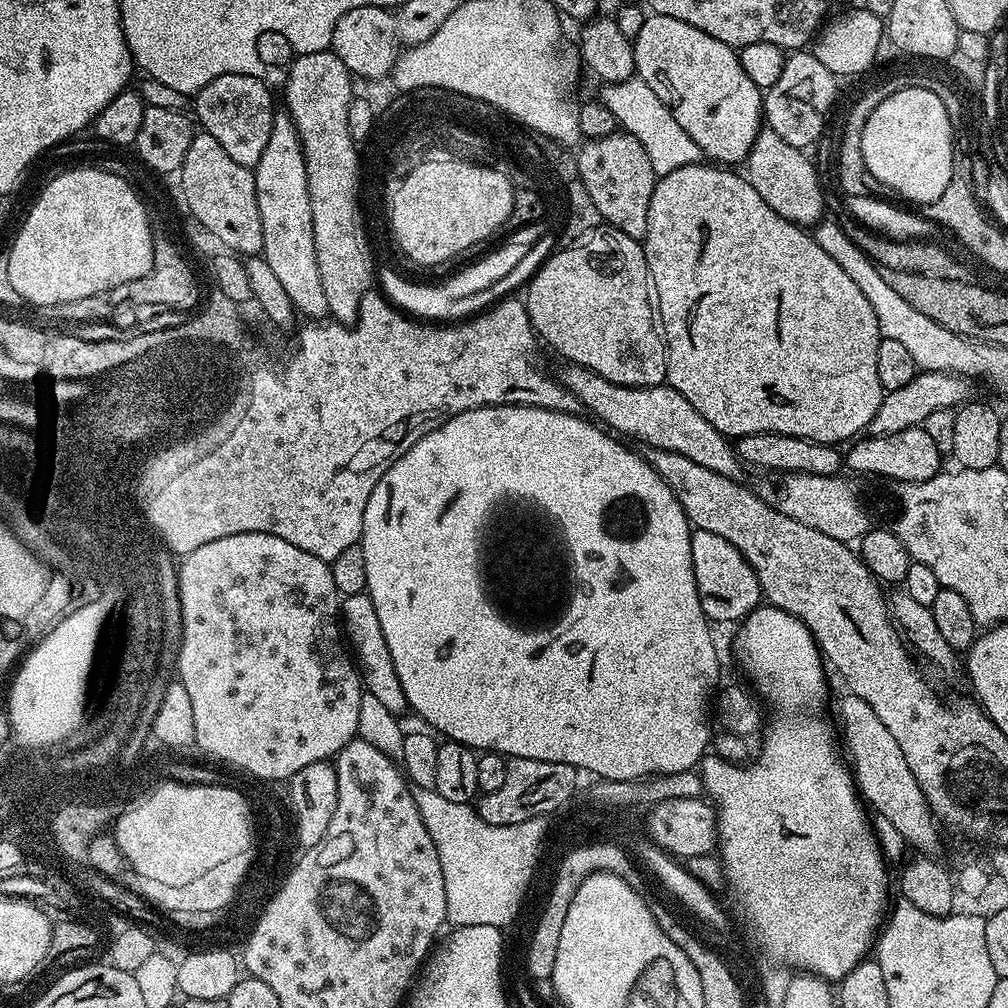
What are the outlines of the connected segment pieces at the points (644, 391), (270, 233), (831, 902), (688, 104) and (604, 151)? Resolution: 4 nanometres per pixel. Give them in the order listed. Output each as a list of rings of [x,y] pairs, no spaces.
[[[565,363],[563,367],[558,372],[560,385],[578,398],[581,409],[589,408],[593,412],[591,415],[605,429],[634,436],[651,449],[661,448],[682,454],[682,458],[690,458],[690,462],[698,462],[698,466],[706,466],[706,470],[714,470],[714,474],[722,474],[731,480],[741,479],[742,461],[729,437],[710,426],[710,422],[706,422],[706,418],[702,418],[702,414],[698,414],[698,410],[694,410],[694,406],[690,406],[690,402],[686,402],[686,398],[666,382],[649,388],[627,388],[606,382],[606,378],[594,374],[594,370],[586,366]]]
[[[276,114],[270,140],[261,160],[254,167],[258,210],[262,214],[262,257],[286,290],[295,311],[312,322],[329,315],[322,274],[318,274],[318,254],[314,250],[314,222],[310,214],[310,194],[304,151],[291,116]]]
[[[771,606],[756,608],[739,621],[736,630],[736,656],[740,659],[741,666],[752,675],[753,682],[772,696],[774,702],[772,708],[776,713],[772,716],[772,725],[768,729],[766,729],[767,727],[763,729],[764,745],[761,746],[760,753],[758,751],[755,753],[751,762],[732,763],[715,754],[708,754],[698,765],[707,799],[711,801],[716,810],[718,859],[724,868],[724,883],[727,891],[729,893],[732,891],[732,896],[736,899],[736,904],[740,907],[745,922],[748,923],[750,933],[758,938],[766,938],[768,949],[772,952],[786,954],[790,961],[790,969],[803,970],[805,973],[819,976],[827,982],[839,982],[845,976],[849,976],[873,951],[878,933],[885,923],[885,912],[889,907],[888,872],[884,869],[886,859],[880,851],[880,844],[873,825],[870,823],[870,818],[868,822],[868,816],[864,813],[866,804],[857,789],[851,767],[846,763],[837,743],[835,746],[833,740],[812,720],[807,710],[828,692],[827,686],[824,685],[826,661],[820,654],[820,647],[816,645],[816,639],[812,637],[812,631],[798,618],[794,618],[794,614],[786,614],[786,610]]]
[[[655,14],[645,15],[642,30],[638,30],[632,41],[632,49],[636,76],[644,80],[646,86],[658,94],[658,98],[662,98],[670,114],[674,114],[678,126],[682,126],[682,130],[686,130],[686,134],[698,142],[701,153],[720,166],[743,165],[762,131],[764,97],[762,89],[754,86],[746,70],[742,70],[737,49],[731,48],[726,42],[718,42],[718,38],[710,38],[710,34],[698,30],[698,26],[690,26],[690,22]]]
[[[617,130],[606,138],[584,140],[575,153],[577,174],[585,184],[590,198],[598,206],[598,214],[607,227],[622,230],[630,238],[643,241],[650,210],[650,198],[657,182],[656,171],[650,166],[650,154],[629,132]]]

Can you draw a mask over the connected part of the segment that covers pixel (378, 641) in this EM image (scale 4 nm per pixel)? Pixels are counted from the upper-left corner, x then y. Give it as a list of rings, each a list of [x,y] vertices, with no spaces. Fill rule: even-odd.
[[[366,592],[343,597],[341,601],[341,625],[343,633],[347,636],[365,691],[386,706],[394,715],[398,716],[402,714],[402,711],[406,712],[408,707],[405,692],[394,672],[389,651],[386,650],[386,638],[382,635],[382,628],[378,623],[373,600]]]

